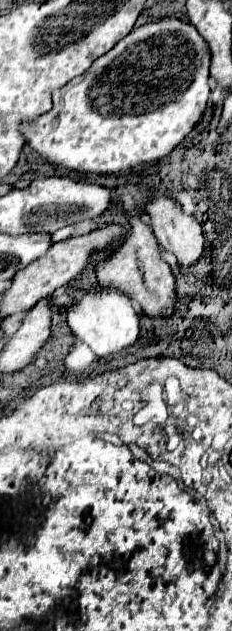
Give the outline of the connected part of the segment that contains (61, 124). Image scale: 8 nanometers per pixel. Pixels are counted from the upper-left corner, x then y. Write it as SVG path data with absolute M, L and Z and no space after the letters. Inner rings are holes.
M161 18L157 22L143 24L143 26L135 28L135 30L131 30L121 42L117 42L111 48L111 52L107 52L105 56L97 58L95 64L87 72L83 72L81 76L77 76L69 84L65 84L61 90L57 90L55 92L55 100L53 100L53 108L47 114L41 114L33 122L23 122L23 138L29 144L29 148L35 150L47 162L63 166L63 168L73 170L73 172L81 172L81 174L89 174L89 172L95 172L95 174L117 174L117 172L133 170L133 168L143 166L143 164L159 164L163 158L167 158L177 148L177 144L183 142L183 138L201 120L201 116L203 116L203 112L207 108L209 92L211 92L209 84L207 84L207 80L209 80L209 66L211 66L209 46L203 40L203 36L195 30L195 26L185 24L181 18Z

